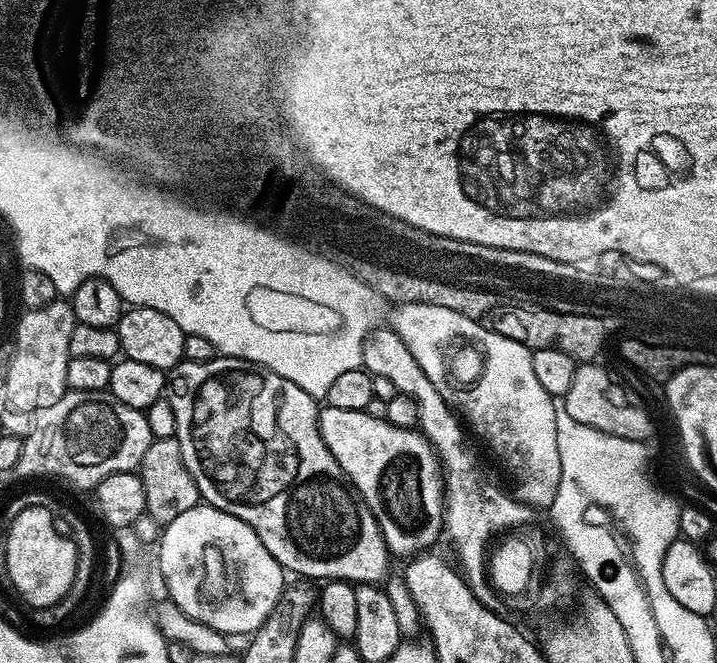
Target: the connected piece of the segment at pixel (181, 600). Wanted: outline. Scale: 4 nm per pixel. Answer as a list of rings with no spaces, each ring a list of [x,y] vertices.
[[[199,502],[184,514],[163,525],[159,543],[162,578],[165,579],[167,599],[172,600],[190,618],[224,633],[229,638],[247,637],[270,618],[274,606],[286,587],[285,569],[262,546],[262,538],[242,518],[226,514],[214,506]]]

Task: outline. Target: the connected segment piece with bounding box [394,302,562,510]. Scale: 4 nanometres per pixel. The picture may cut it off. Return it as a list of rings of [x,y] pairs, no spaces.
[[[433,302],[401,304],[396,310],[396,333],[410,354],[414,354],[414,362],[422,366],[422,374],[434,382],[434,390],[438,390],[444,401],[463,419],[465,416],[472,423],[473,430],[504,459],[505,466],[512,468],[520,483],[519,499],[536,510],[551,509],[558,494],[558,482],[562,478],[562,458],[558,458],[558,426],[554,418],[558,404],[554,397],[542,390],[542,382],[538,382],[538,377],[534,375],[533,349],[493,332],[489,327],[483,329],[476,319]]]

